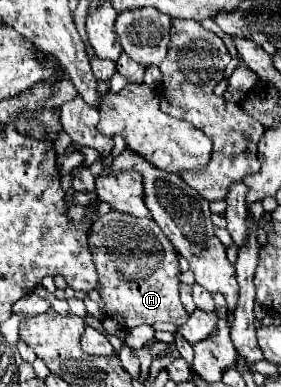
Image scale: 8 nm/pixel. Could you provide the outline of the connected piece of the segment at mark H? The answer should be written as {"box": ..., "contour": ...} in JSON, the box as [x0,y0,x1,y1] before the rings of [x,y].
{"box":[88,212,188,330],"contour":[[[122,212],[98,216],[92,224],[88,246],[98,272],[96,290],[106,302],[106,314],[122,328],[130,330],[140,324],[174,324],[182,326],[188,318],[180,302],[180,264],[178,252],[154,224],[152,218],[134,218]]]}

